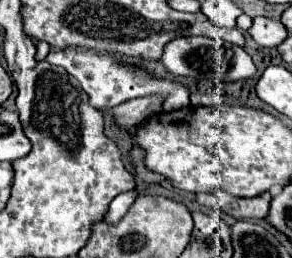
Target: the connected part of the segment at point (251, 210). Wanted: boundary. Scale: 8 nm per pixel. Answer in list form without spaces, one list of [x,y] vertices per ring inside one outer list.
[[[199,193],[197,203],[205,207],[219,209],[221,213],[227,213],[235,219],[265,219],[269,213],[269,193],[261,193],[255,199],[235,199],[231,195],[221,193]]]

